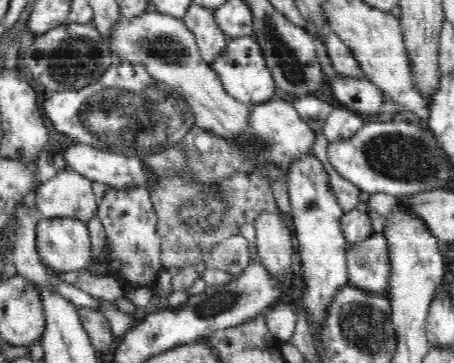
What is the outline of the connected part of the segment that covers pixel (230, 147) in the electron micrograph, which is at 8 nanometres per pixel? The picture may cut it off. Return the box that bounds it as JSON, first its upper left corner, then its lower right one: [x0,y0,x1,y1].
[184,99,317,189]

